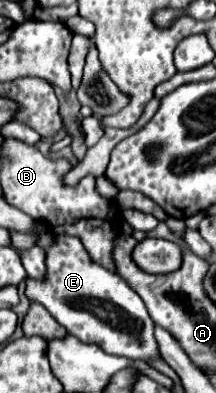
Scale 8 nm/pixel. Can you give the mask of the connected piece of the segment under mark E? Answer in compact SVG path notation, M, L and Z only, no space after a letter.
M58 235L56 245L46 249L46 265L46 279L28 279L26 295L30 301L42 303L70 335L84 343L100 345L112 355L124 355L132 359L140 357L144 361L160 359L154 337L154 321L150 319L140 295L132 291L120 275L94 263L84 251L80 239L72 235Z

